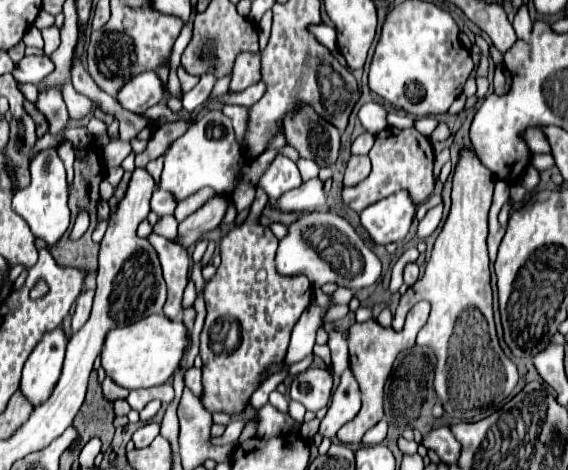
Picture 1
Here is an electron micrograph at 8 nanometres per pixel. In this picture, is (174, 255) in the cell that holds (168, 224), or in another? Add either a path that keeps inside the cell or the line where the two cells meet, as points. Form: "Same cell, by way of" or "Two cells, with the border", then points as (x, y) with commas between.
Two cells, with the border (153, 231), (156, 234), (165, 236), (170, 240), (176, 241)

